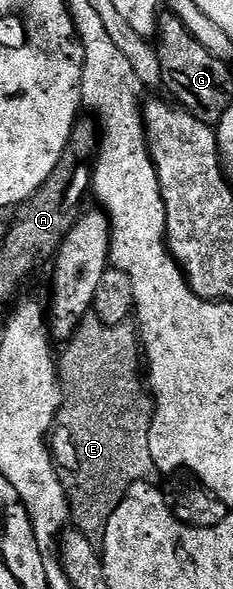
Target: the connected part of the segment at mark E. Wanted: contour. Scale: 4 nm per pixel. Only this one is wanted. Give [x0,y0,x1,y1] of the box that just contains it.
[49,313,155,545]

